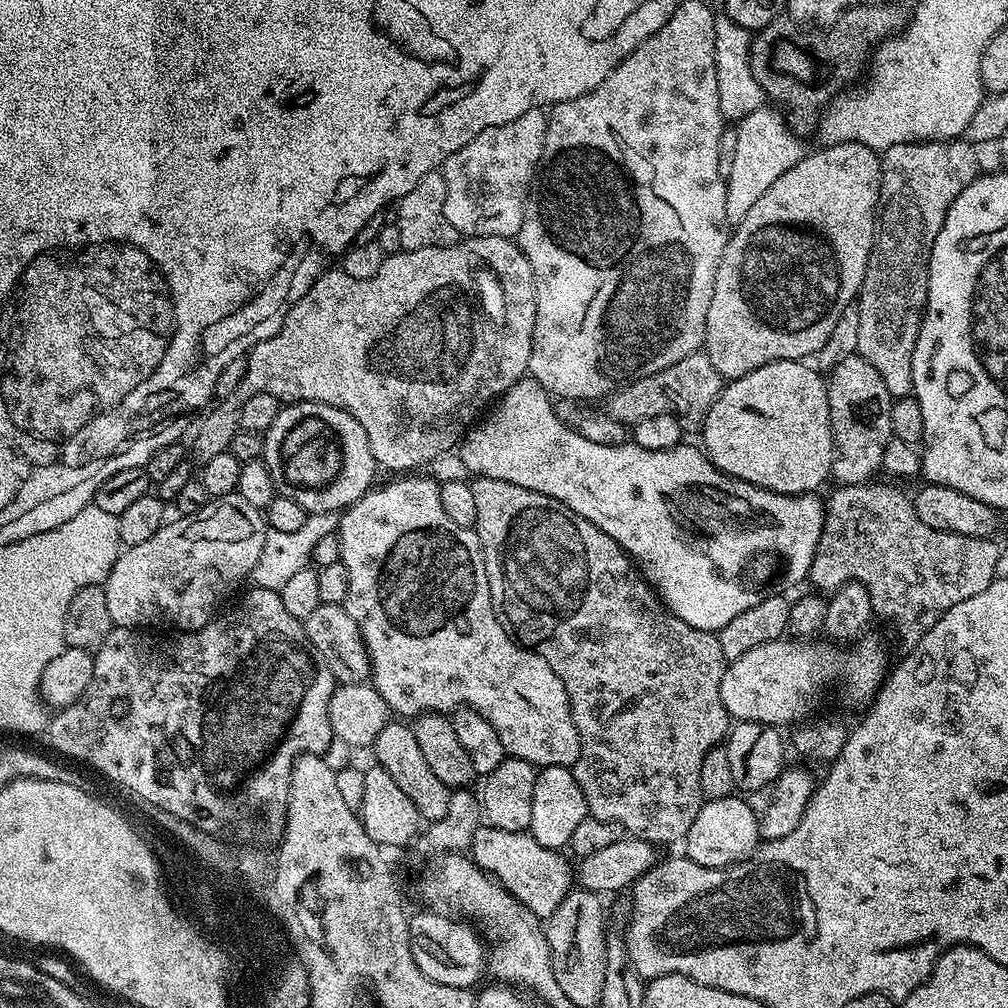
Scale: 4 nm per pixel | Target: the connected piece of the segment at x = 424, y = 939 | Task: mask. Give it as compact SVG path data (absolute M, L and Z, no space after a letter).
M420 912L409 919L411 957L426 978L444 986L471 989L485 973L486 946L479 931L469 921L448 916L436 912Z

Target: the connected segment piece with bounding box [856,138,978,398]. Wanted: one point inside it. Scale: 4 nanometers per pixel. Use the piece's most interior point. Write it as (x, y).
(918, 182)

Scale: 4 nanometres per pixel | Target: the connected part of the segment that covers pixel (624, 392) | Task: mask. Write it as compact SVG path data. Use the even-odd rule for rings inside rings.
M704 351L686 354L674 366L666 366L666 370L658 370L646 378L638 378L633 384L612 393L607 401L607 411L625 422L638 421L642 418L654 418L654 414L669 412L683 426L685 433L699 433L704 426L704 419L714 406L718 394L723 390L726 381L714 370L714 362Z

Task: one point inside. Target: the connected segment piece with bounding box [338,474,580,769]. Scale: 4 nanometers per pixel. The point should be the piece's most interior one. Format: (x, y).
(417, 586)

